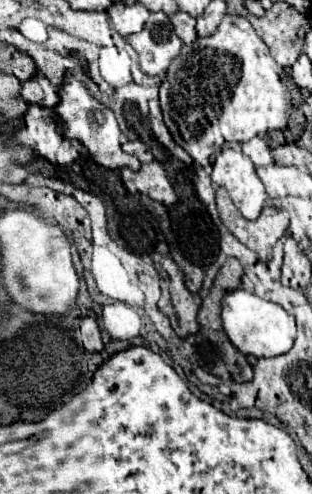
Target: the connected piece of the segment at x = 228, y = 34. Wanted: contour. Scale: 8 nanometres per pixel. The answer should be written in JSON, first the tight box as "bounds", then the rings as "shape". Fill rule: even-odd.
{"bounds":[168,17,288,165],"shape":[[[224,17],[218,31],[210,37],[198,37],[194,43],[184,45],[180,55],[168,67],[170,83],[170,113],[186,141],[184,149],[198,165],[208,165],[208,159],[220,151],[224,143],[244,143],[258,133],[272,129],[286,129],[288,123],[288,99],[286,87],[280,81],[282,68],[270,55],[266,43],[258,37],[254,27],[244,17]]]}

